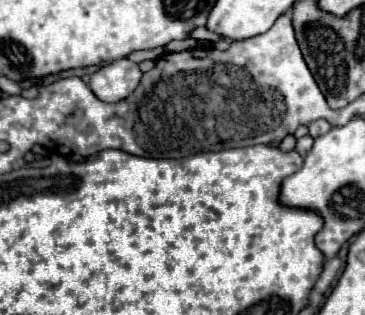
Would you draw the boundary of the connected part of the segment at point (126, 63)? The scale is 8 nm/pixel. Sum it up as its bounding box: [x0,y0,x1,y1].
[91,58,143,102]

